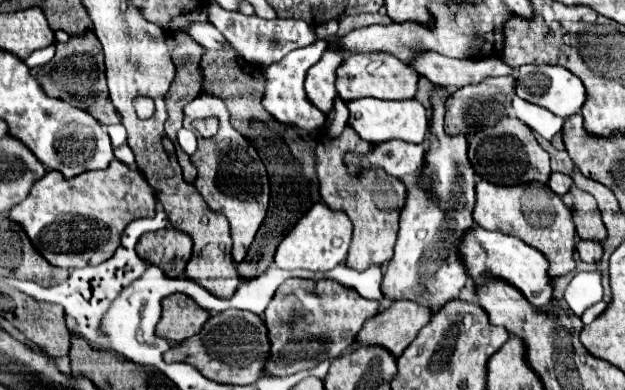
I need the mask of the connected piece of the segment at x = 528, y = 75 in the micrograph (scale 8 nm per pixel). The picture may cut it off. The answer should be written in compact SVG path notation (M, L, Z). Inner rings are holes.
M526 64L518 68L518 78L516 78L516 94L524 98L526 102L532 102L536 106L542 106L550 110L552 114L560 118L568 118L576 112L582 110L582 104L586 102L586 90L572 72L564 70L562 66L536 66L536 64Z

